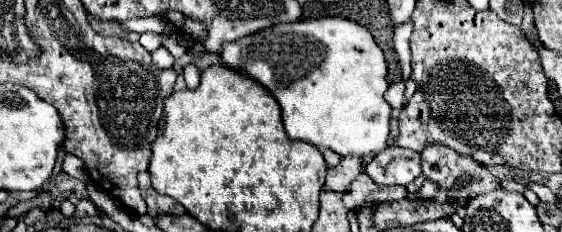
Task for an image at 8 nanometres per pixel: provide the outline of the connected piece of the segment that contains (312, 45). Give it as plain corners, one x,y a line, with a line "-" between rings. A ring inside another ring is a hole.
342,17
278,23
266,31
262,29
238,41
224,43
218,55
224,67
248,75
278,101
282,109
282,123
290,139
309,142
318,149
332,149
342,157
376,155
388,145
390,105
384,101
384,91
388,89
386,61
366,27

